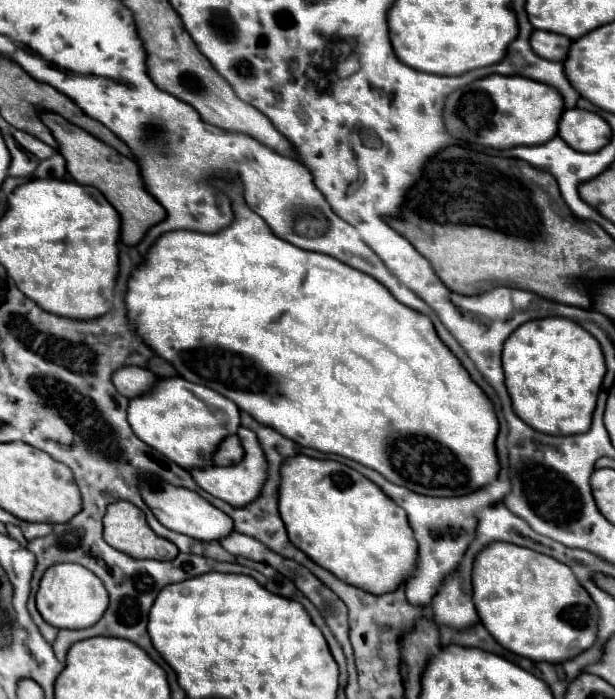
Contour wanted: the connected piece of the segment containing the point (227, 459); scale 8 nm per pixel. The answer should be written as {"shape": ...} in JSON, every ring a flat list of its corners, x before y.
{"shape":[[228,436,216,450,214,454,214,464,216,466,232,466,238,464,244,458,244,448,240,444,238,436]]}

